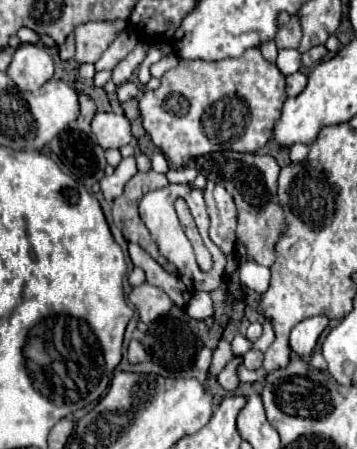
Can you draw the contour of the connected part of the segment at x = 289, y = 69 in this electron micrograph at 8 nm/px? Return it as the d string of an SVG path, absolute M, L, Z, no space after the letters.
M279 50L277 56L277 68L281 70L281 74L293 74L297 72L301 66L301 54L297 50Z

